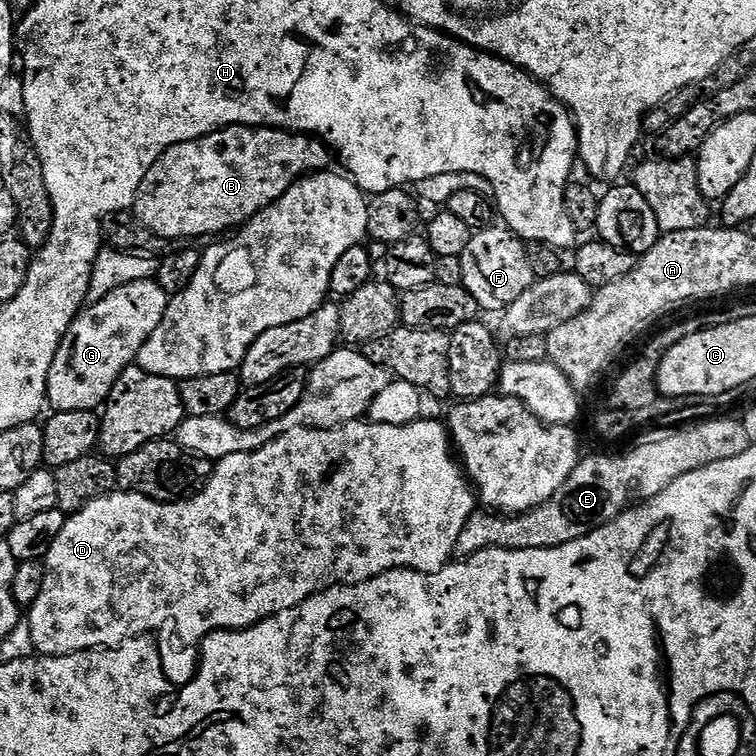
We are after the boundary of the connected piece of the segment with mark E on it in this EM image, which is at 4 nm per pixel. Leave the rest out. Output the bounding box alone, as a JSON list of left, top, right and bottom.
[455,419,750,558]

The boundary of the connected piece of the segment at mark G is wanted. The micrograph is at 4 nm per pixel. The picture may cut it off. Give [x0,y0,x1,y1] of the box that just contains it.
[47,278,169,412]

